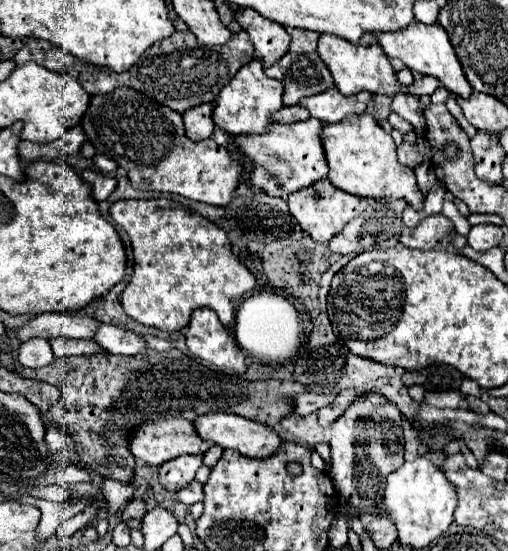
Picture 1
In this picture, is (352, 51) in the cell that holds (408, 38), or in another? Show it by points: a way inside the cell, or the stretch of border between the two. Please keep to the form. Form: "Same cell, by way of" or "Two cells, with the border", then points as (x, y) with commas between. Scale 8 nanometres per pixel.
Two cells, with the border (373, 33), (373, 35), (376, 37), (377, 43), (380, 44), (380, 46), (384, 49), (385, 55), (388, 56), (389, 59), (391, 59)

